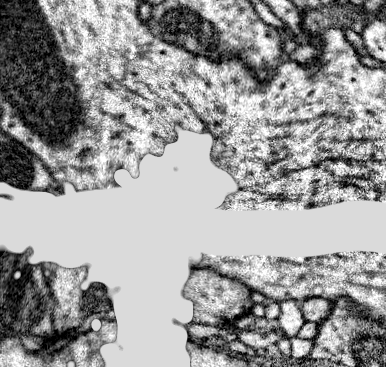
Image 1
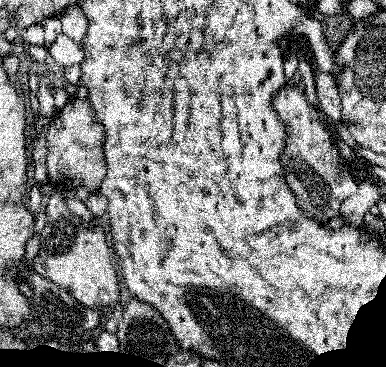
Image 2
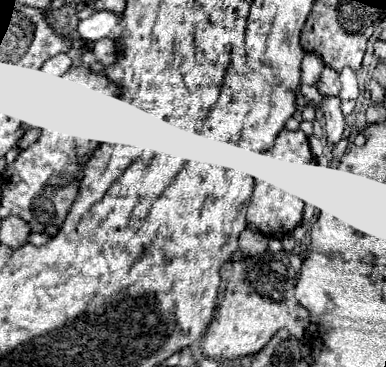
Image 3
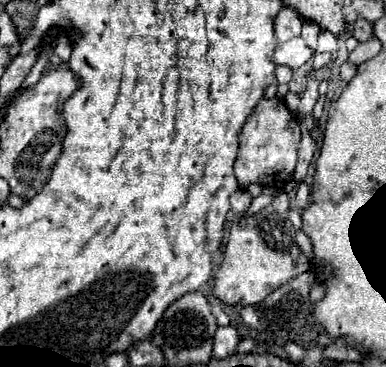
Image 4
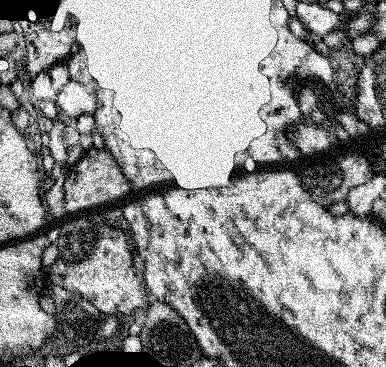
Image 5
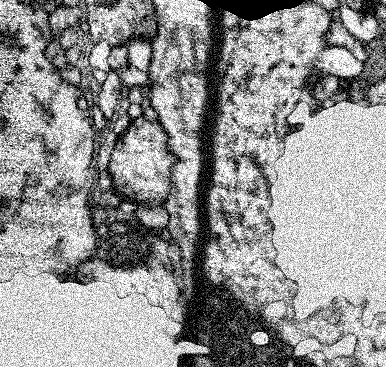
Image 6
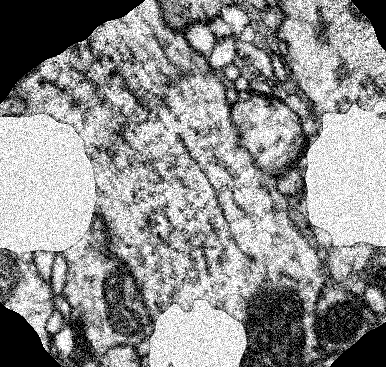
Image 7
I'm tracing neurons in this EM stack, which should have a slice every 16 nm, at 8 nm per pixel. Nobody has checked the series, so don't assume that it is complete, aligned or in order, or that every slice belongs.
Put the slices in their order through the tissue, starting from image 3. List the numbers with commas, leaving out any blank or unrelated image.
3, 6, 7, 1, 5, 4, 2

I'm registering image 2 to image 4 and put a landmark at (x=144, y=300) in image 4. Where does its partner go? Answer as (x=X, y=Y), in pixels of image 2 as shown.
(x=189, y=310)

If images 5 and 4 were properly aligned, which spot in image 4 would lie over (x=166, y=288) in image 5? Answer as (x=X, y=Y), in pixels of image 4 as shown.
(x=187, y=278)

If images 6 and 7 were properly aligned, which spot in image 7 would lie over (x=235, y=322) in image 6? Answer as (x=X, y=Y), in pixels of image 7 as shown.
(x=260, y=335)

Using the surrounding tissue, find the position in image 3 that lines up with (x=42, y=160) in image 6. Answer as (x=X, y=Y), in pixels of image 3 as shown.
(x=364, y=241)

